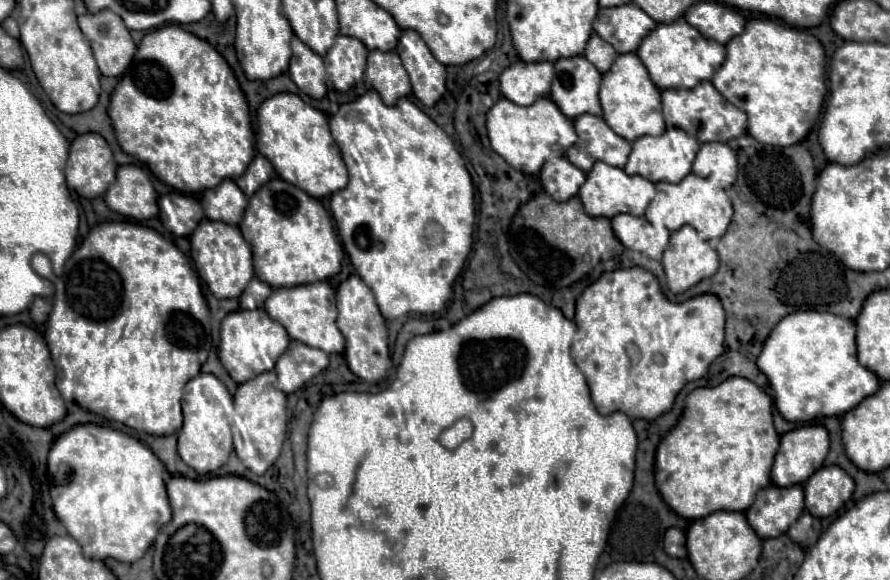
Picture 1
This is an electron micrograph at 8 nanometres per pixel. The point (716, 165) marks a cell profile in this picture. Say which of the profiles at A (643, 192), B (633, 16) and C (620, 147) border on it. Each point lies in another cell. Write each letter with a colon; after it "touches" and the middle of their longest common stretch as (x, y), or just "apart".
A: apart
B: apart
C: apart

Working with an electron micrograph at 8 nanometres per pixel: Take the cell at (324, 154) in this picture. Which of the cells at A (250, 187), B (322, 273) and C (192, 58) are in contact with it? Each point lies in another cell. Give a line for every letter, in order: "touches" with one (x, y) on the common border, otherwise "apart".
A: touches (269, 161)
B: touches (297, 187)
C: touches (254, 139)

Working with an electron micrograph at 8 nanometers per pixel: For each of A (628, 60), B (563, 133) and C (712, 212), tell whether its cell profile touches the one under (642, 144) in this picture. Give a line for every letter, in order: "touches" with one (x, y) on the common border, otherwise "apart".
A: touches (649, 135)
B: apart
C: touches (673, 183)

